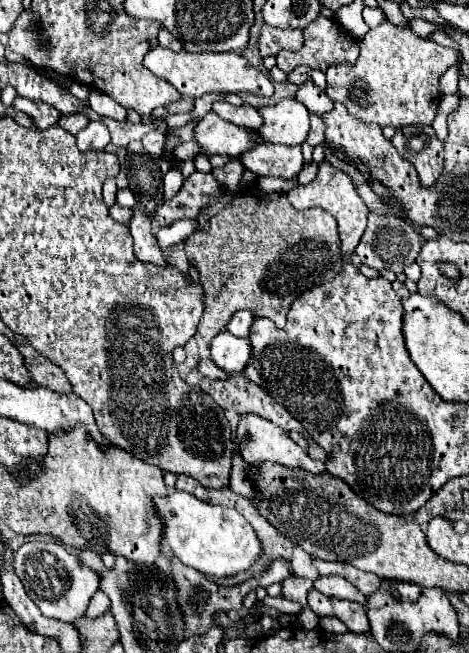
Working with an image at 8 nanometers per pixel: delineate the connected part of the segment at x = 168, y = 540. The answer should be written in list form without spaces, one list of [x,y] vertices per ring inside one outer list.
[[[174,490],[168,496],[154,498],[156,516],[162,520],[162,548],[170,550],[180,562],[214,578],[238,574],[260,556],[260,542],[242,514],[234,508],[214,506],[188,492]]]

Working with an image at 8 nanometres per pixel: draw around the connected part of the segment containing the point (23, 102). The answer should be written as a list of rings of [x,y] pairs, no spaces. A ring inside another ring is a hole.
[[[16,96],[12,106],[20,112],[26,112],[36,122],[36,126],[40,130],[46,130],[46,128],[58,124],[58,120],[60,120],[60,112],[50,104],[42,104],[42,102],[34,102],[34,100],[26,100],[26,98]]]

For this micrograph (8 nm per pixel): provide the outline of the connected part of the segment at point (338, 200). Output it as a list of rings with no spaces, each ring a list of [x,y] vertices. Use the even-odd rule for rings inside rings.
[[[320,164],[316,178],[306,184],[306,186],[296,186],[294,190],[290,190],[286,194],[286,198],[290,200],[290,204],[294,204],[294,208],[312,208],[312,206],[320,206],[326,212],[330,212],[336,222],[338,222],[338,238],[340,238],[340,254],[344,258],[350,258],[364,234],[366,228],[366,216],[368,216],[368,208],[366,204],[362,204],[352,180],[348,176],[342,176],[342,172],[336,172],[336,168],[330,168],[328,164]]]

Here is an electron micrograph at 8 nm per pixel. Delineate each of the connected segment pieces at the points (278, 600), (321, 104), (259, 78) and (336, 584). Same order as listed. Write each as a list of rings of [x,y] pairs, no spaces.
[[[266,596],[266,598],[262,600],[262,606],[266,606],[266,608],[276,608],[276,610],[282,612],[282,614],[298,614],[298,612],[302,610],[302,606],[300,606],[298,602],[286,600],[284,596],[276,596],[276,598]]]
[[[312,80],[304,82],[304,84],[298,88],[296,98],[298,98],[306,108],[308,108],[308,112],[318,114],[318,116],[330,112],[330,108],[334,106],[332,100],[326,96],[326,92],[320,90]]]
[[[152,48],[146,58],[144,58],[144,66],[148,70],[152,70],[156,76],[168,80],[184,98],[200,98],[208,92],[220,92],[220,94],[228,94],[228,92],[252,92],[258,96],[272,96],[274,94],[274,86],[272,80],[268,78],[268,74],[260,72],[258,68],[254,68],[242,54],[238,52],[172,52],[168,48]]]
[[[320,576],[314,582],[314,588],[326,596],[334,596],[340,600],[352,600],[358,604],[364,604],[364,600],[366,600],[348,580],[342,580],[338,576]]]

